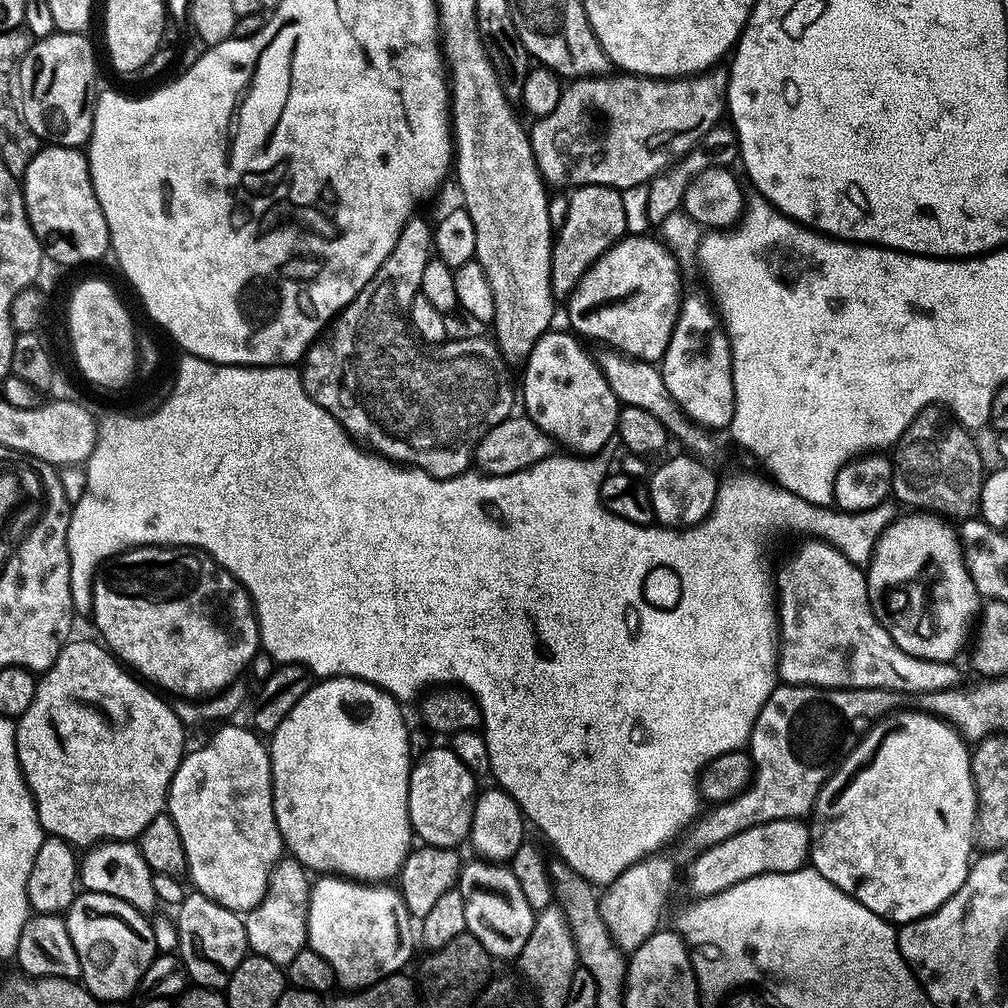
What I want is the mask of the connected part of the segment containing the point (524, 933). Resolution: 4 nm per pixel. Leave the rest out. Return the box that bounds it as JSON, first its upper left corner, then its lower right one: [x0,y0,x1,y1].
[458,858,536,961]

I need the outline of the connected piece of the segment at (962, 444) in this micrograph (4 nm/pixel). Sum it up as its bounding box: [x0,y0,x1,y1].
[890,406,986,518]

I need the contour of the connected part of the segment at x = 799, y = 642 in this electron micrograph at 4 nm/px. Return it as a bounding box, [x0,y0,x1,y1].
[774,538,961,694]

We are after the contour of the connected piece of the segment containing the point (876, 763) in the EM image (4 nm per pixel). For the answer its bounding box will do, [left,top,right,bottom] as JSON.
[810,710,976,925]

